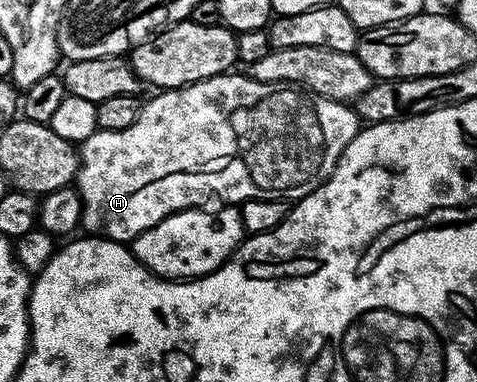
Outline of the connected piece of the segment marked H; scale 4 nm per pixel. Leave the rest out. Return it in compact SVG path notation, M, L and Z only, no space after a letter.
M236 73L219 74L189 86L180 86L177 90L160 90L153 93L156 95L149 102L145 101L141 105L138 120L134 120L134 124L130 124L130 128L122 128L122 132L99 129L94 136L79 143L80 170L76 173L74 185L79 190L80 198L84 202L82 226L89 235L128 244L142 232L154 228L154 224L158 224L166 216L177 214L179 210L203 207L208 204L211 198L217 198L217 203L220 204L243 204L250 198L299 200L305 198L310 192L314 192L314 188L318 188L320 183L330 177L338 164L340 154L344 151L344 146L350 144L350 140L354 140L356 131L361 129L362 122L355 109L351 105L336 102L333 98L316 94L312 90L301 88L296 84L259 82L247 73Z

